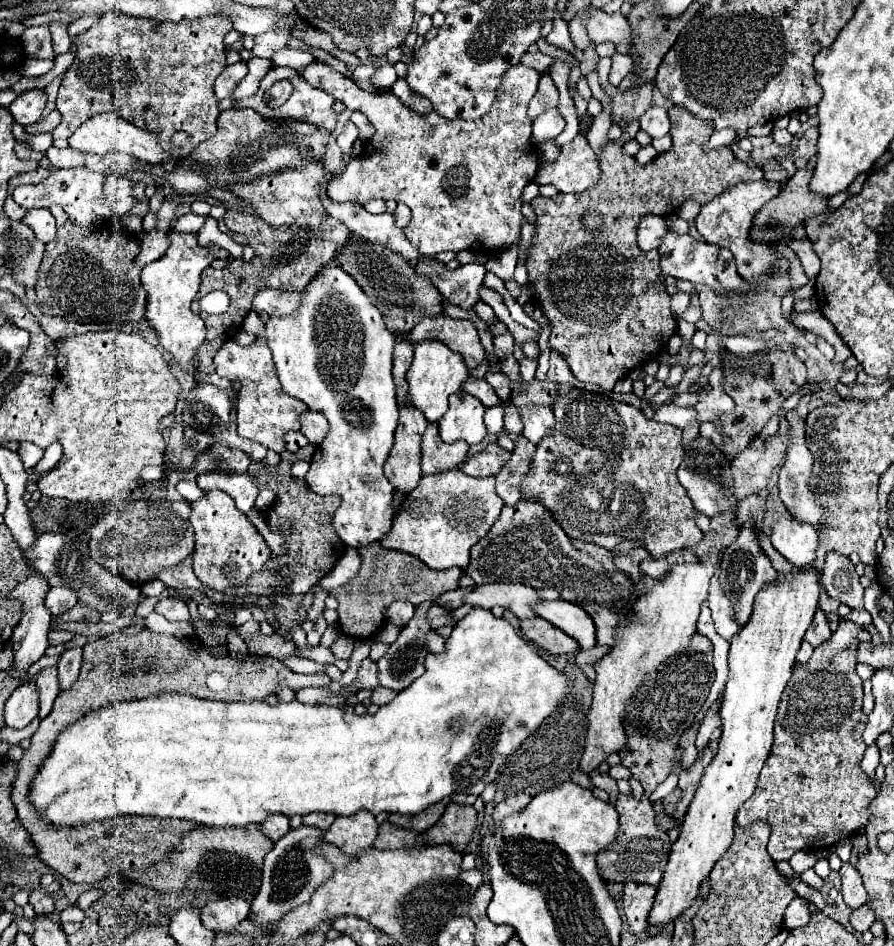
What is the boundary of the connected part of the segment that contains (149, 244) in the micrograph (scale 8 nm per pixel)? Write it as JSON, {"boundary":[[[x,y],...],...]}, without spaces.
{"boundary":[[[150,231],[150,233],[146,233],[146,239],[140,245],[140,253],[134,261],[136,261],[136,265],[144,267],[144,265],[156,261],[156,257],[162,257],[166,253],[166,249],[168,249],[168,235]]]}

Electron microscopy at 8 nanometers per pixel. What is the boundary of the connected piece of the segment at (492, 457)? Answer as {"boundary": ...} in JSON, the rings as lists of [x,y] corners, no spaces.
{"boundary":[[[496,441],[490,443],[482,453],[468,457],[458,469],[470,477],[488,477],[488,475],[498,475],[500,469],[508,463],[510,451],[502,449]]]}

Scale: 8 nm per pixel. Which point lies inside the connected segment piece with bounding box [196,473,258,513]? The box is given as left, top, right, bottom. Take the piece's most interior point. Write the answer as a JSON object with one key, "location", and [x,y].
{"location":[241,488]}

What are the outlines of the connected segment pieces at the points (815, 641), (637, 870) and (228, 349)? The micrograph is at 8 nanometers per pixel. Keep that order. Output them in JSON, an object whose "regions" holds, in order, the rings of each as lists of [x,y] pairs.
{"regions":[[[[816,609],[814,619],[812,619],[812,625],[810,625],[810,629],[806,631],[804,641],[808,641],[812,647],[818,647],[818,645],[822,645],[830,635],[832,635],[832,631],[830,631],[830,627],[828,627],[826,615],[824,615],[820,609]]],[[[622,795],[616,801],[617,812],[619,813],[618,839],[614,845],[602,853],[598,853],[598,867],[606,881],[618,881],[618,883],[648,883],[658,885],[664,873],[666,859],[670,855],[670,839],[666,831],[660,831],[656,827],[656,813],[644,795],[640,801],[636,801],[632,795]]],[[[250,311],[244,319],[242,328],[256,335],[256,341],[250,347],[242,347],[236,341],[226,341],[224,347],[214,357],[216,373],[226,379],[240,379],[242,387],[238,391],[238,433],[252,441],[258,441],[272,449],[274,453],[282,453],[284,435],[292,429],[300,429],[300,415],[308,411],[304,401],[286,395],[280,387],[276,365],[272,361],[272,351],[266,345],[265,327],[258,313]]]]}

